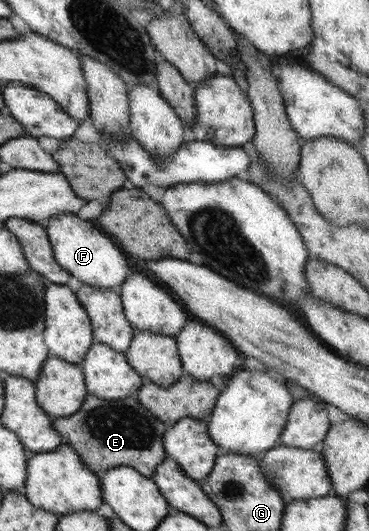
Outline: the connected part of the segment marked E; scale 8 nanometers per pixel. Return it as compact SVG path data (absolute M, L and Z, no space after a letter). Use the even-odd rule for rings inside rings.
M88 395L76 414L53 418L52 422L63 443L73 447L82 463L96 474L127 465L151 478L157 465L168 457L164 435L169 427L142 407L135 395L122 399L100 399Z

